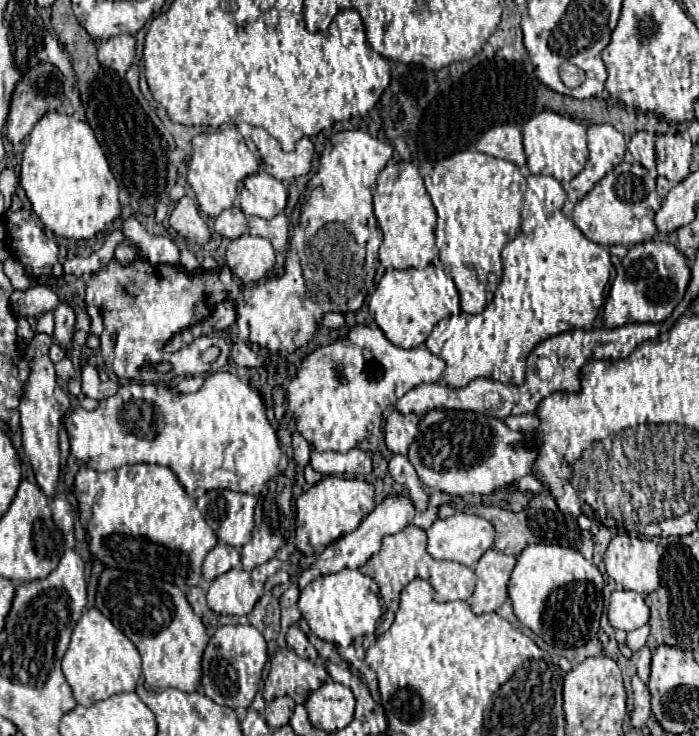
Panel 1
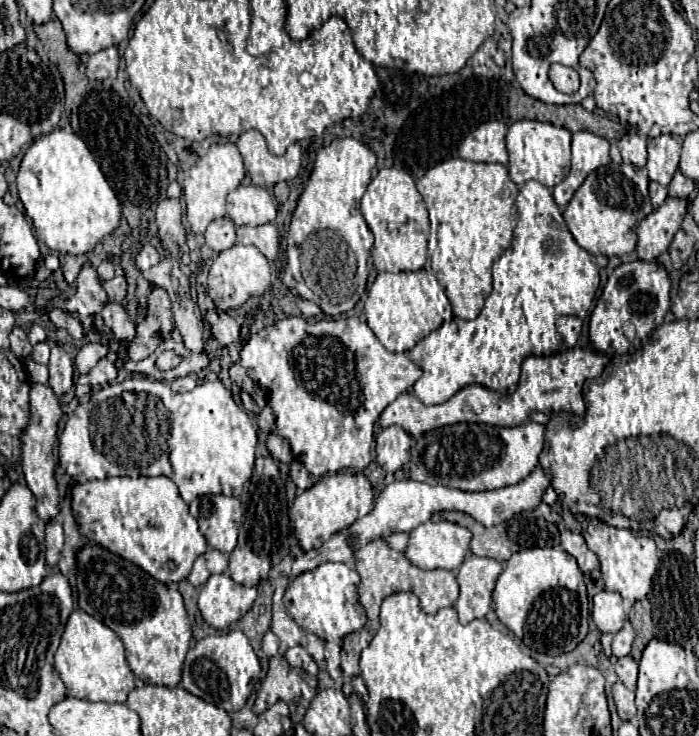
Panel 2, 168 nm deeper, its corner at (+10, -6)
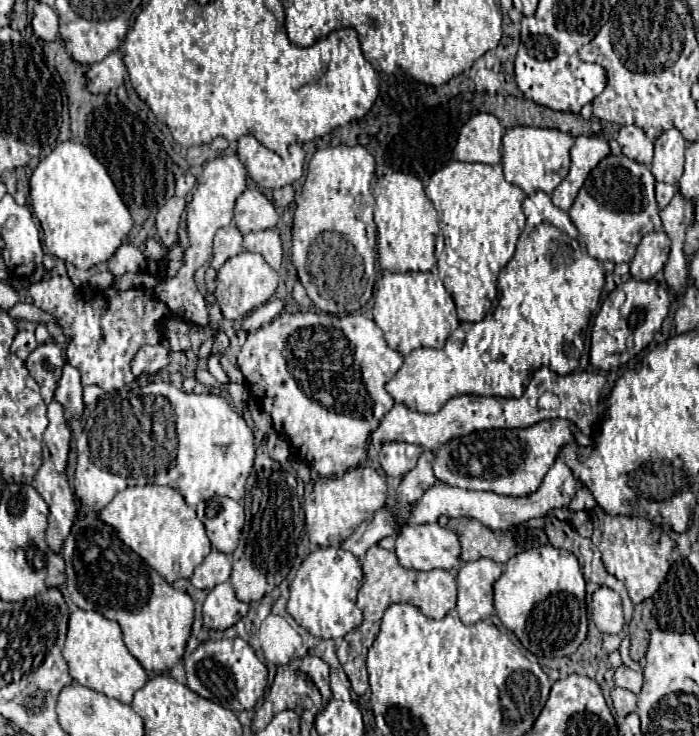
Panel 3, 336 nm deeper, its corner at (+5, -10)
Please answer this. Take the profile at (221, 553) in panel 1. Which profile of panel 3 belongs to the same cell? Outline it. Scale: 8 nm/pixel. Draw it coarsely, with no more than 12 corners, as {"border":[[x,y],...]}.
{"border":[[213,549],[189,581],[213,589],[231,575],[231,559]]}

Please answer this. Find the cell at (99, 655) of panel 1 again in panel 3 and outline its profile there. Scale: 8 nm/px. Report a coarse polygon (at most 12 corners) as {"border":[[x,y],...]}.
{"border":[[71,613],[73,681],[125,705],[147,683],[119,623]]}

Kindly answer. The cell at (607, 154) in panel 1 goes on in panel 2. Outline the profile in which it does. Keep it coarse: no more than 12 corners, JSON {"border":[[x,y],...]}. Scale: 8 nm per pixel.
{"border":[[590,131],[572,135],[572,169],[552,189],[566,207],[582,181],[610,163],[610,143]]}

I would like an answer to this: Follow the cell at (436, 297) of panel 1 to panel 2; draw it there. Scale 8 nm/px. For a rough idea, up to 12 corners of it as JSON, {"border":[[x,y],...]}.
{"border":[[378,273],[364,313],[392,353],[454,317],[432,273]]}

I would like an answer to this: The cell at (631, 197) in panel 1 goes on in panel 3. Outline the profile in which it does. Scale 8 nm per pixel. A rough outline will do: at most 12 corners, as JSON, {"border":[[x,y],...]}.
{"border":[[609,155],[569,217],[591,257],[629,263],[661,229],[655,179]]}

